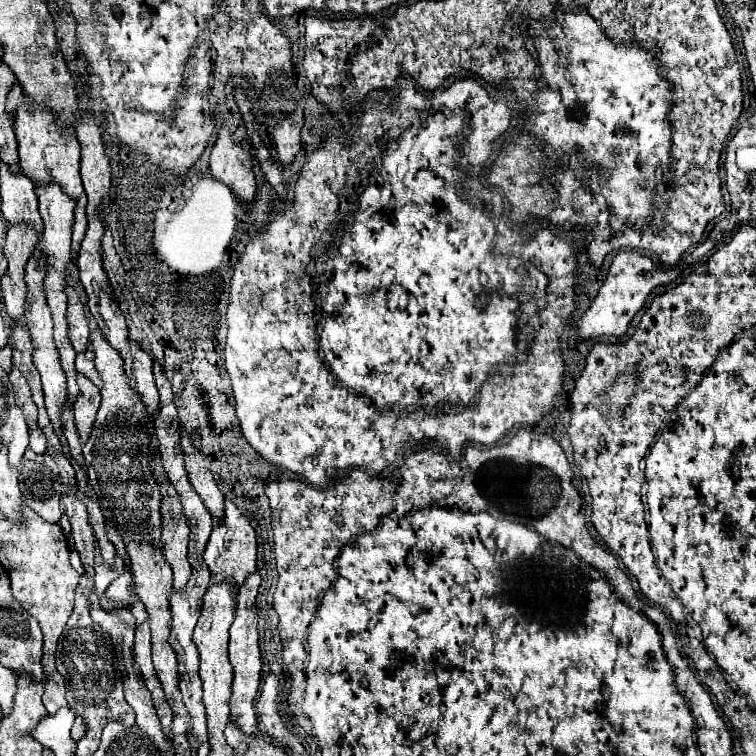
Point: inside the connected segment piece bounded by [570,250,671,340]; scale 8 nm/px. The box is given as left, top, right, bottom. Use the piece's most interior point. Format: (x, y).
(631, 278)

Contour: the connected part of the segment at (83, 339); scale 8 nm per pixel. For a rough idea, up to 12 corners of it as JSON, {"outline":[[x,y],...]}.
{"outline":[[72,286],[68,296],[68,338],[76,352],[88,350],[88,314]]}

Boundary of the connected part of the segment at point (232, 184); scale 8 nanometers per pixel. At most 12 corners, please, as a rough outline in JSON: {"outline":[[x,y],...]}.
{"outline":[[222,124],[210,174],[240,200],[254,200],[250,152]]}

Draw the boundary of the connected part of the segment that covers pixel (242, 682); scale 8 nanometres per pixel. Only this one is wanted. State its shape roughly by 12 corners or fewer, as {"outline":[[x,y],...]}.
{"outline":[[260,572],[238,588],[230,626],[230,716],[258,732],[260,684],[256,594]]}

